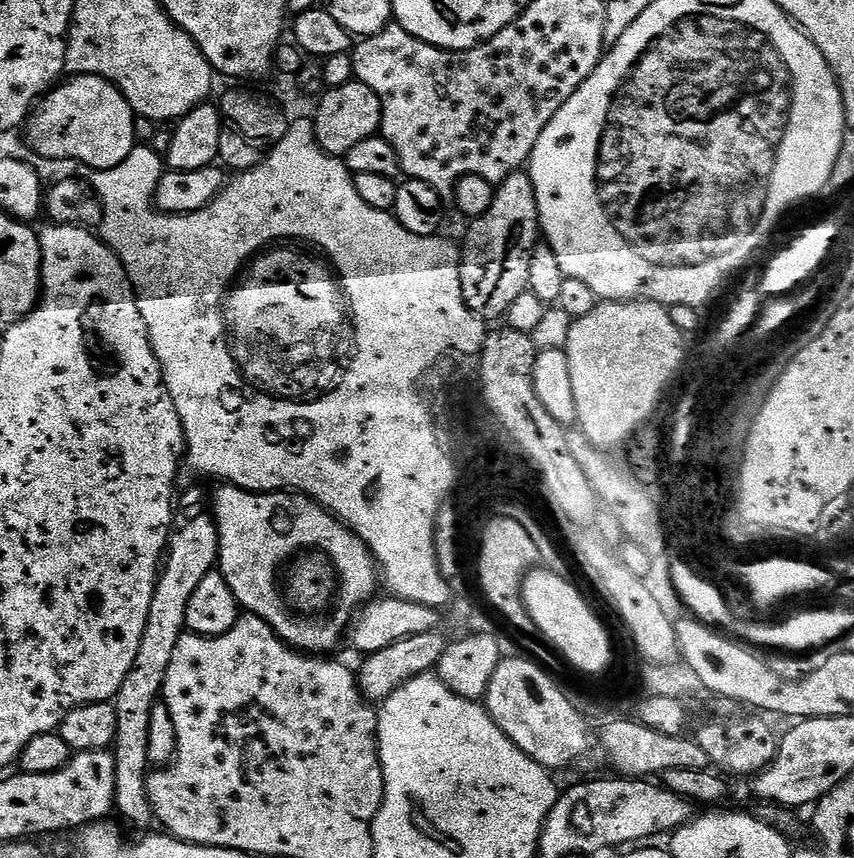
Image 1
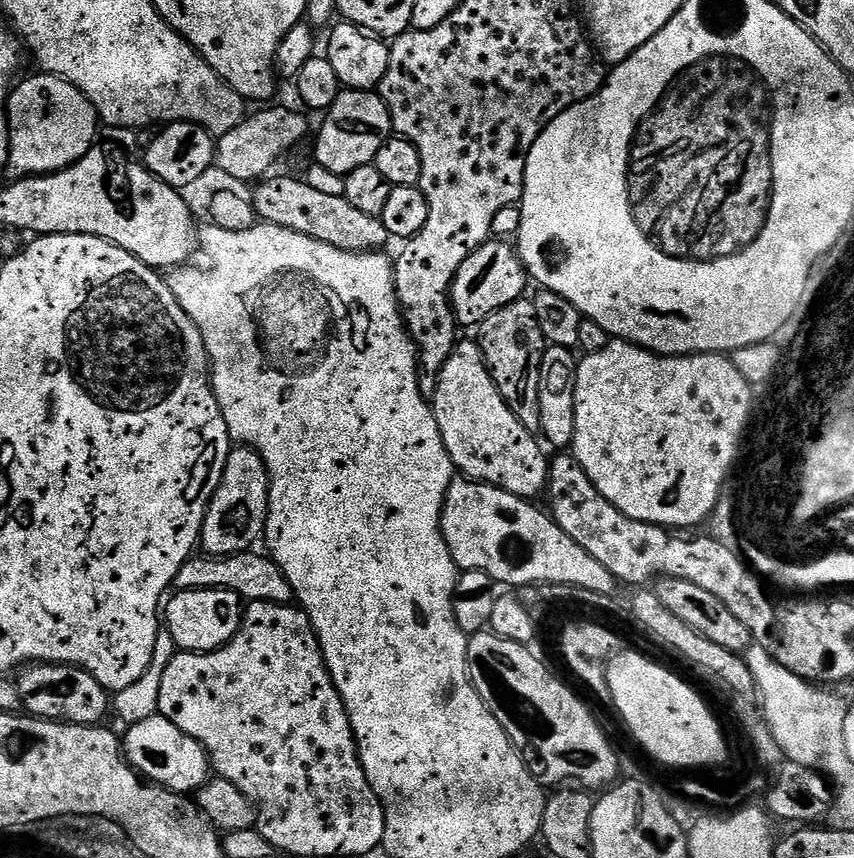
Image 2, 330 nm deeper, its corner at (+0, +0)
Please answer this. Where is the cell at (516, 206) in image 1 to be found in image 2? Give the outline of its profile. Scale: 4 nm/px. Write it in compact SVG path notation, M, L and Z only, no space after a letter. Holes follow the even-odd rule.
M492 238L484 244L458 270L458 274L452 279L452 309L456 315L457 325L472 324L478 326L494 310L502 306L512 304L515 300L525 295L524 287L530 284L530 277L524 270L524 264L520 260L520 253L515 247L512 248L507 239Z

